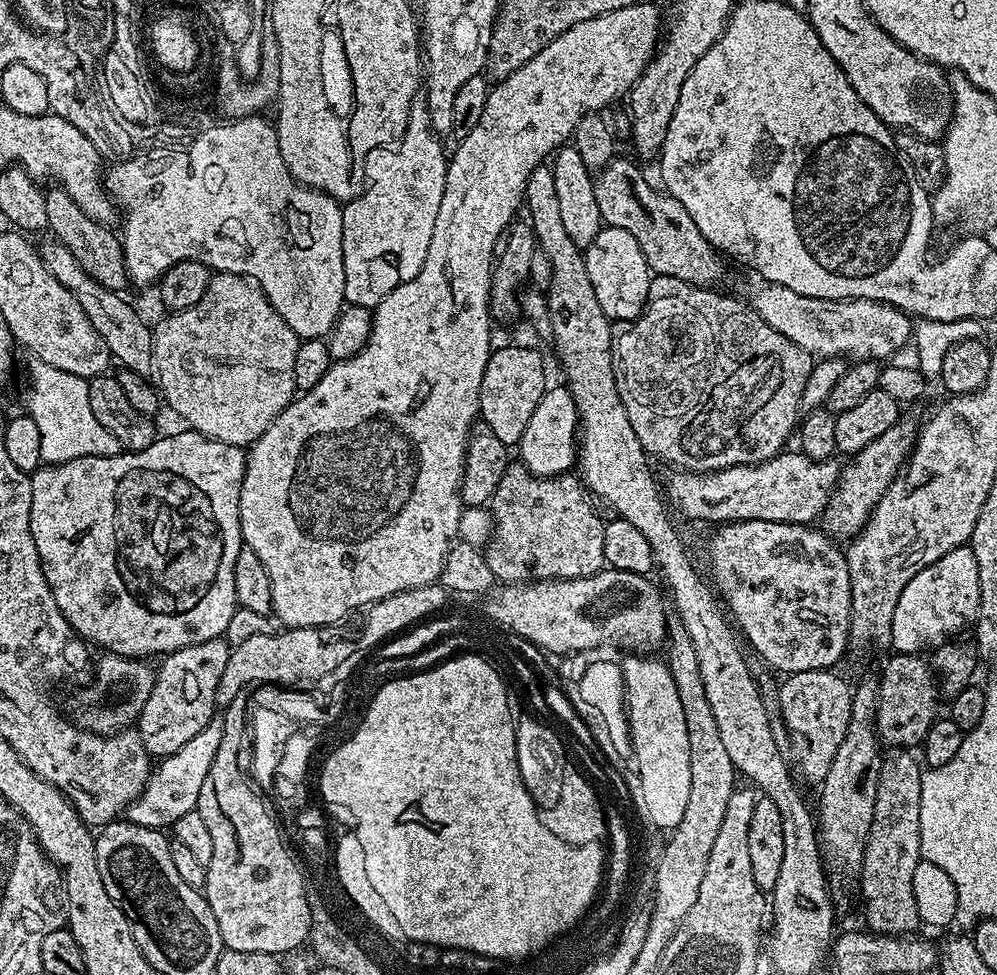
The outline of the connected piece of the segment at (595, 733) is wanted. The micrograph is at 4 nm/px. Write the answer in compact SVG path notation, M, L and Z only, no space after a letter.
M612 662L592 663L581 676L573 701L578 714L586 722L592 737L596 740L599 753L612 762L618 759L629 763L633 759L633 754L632 739L629 738L623 667Z

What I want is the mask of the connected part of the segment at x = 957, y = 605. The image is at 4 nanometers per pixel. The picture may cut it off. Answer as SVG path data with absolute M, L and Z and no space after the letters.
M971 547L955 548L950 554L942 554L938 562L918 570L902 598L898 598L898 607L894 609L891 647L896 652L924 654L935 650L953 639L955 632L971 625L978 614L980 605L980 587L978 586L978 562Z

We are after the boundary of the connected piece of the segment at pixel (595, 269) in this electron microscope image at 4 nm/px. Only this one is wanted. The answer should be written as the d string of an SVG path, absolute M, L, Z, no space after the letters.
M607 226L601 227L600 233L583 249L584 261L586 262L586 275L590 283L594 285L594 295L598 298L598 306L602 306L602 314L613 322L617 320L637 320L645 308L648 307L648 291L653 273L650 271L646 258L642 254L642 246L626 230L618 230Z

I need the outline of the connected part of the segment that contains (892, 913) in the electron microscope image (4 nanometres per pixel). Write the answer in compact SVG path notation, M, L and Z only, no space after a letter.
M896 750L891 753L892 757L885 759L880 766L880 777L878 778L878 794L874 798L874 822L870 826L870 838L866 842L866 854L864 855L864 864L858 873L858 881L860 880L860 888L864 891L864 916L868 919L867 927L871 931L882 936L907 936L915 933L921 927L920 915L918 914L918 902L914 900L914 870L920 861L920 823L918 822L918 814L922 806L922 764L919 759L912 757L913 753L908 750Z

